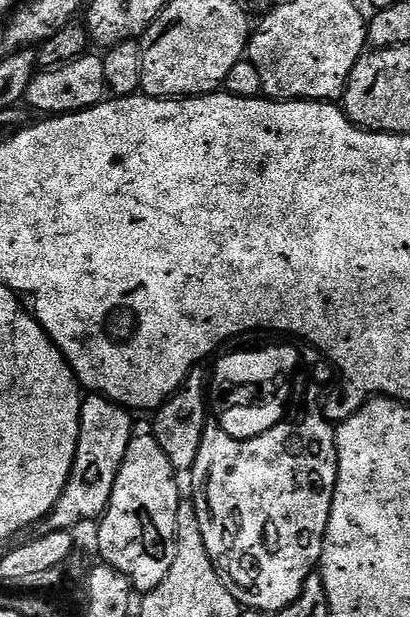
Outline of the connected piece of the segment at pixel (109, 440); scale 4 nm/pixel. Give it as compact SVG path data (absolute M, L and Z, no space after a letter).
M89 393L82 398L75 461L65 492L59 497L50 515L43 520L45 531L73 531L88 519L100 520L109 508L111 489L115 489L115 477L123 465L127 445L134 434L134 422L134 416L126 408L103 395Z

